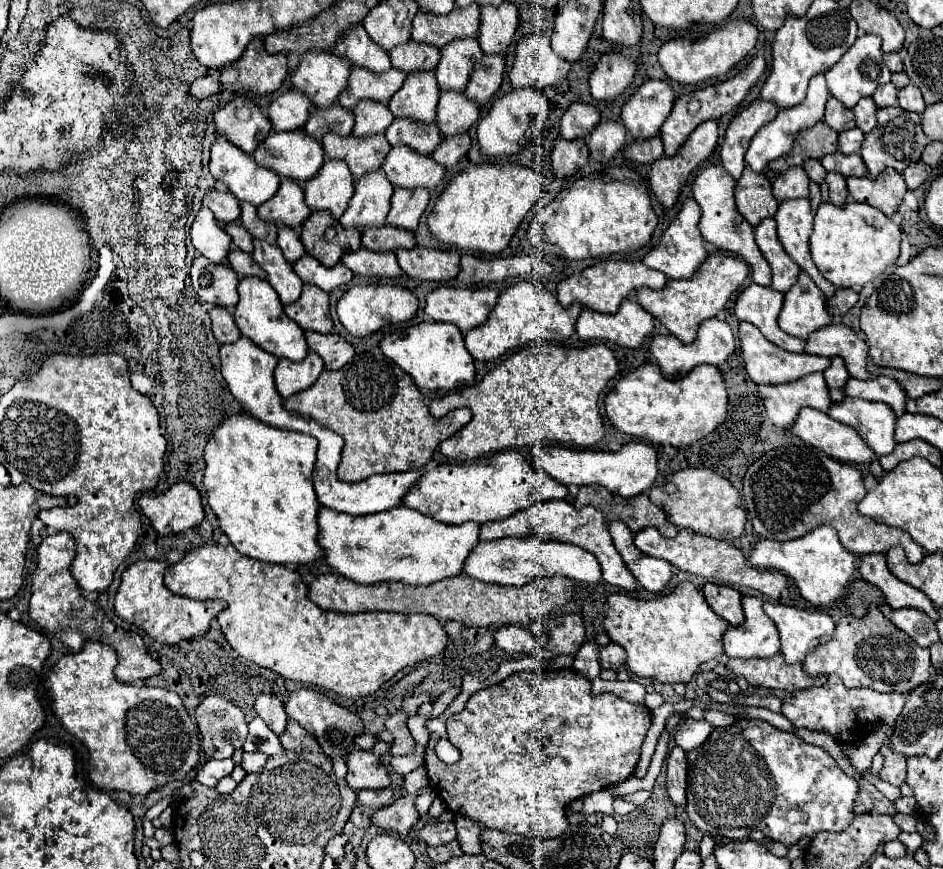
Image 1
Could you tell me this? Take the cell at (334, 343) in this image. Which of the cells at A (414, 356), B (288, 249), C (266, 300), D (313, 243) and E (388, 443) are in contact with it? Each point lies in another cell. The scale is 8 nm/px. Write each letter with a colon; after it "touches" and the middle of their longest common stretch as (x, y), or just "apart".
A: apart
B: apart
C: touches (306, 341)
D: apart
E: touches (341, 367)

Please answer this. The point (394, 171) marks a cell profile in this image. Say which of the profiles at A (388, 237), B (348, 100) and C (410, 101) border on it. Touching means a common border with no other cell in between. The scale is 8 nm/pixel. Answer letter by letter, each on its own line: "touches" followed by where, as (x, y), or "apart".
A: apart
B: apart
C: apart

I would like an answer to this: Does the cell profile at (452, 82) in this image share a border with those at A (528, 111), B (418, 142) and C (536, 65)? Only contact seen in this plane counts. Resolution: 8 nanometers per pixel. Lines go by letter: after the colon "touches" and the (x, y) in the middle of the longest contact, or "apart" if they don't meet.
A: apart
B: apart
C: apart

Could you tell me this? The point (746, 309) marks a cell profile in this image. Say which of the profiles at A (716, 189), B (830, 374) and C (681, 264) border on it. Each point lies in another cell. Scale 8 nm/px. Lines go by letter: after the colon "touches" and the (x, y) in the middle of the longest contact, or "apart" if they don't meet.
A: touches (760, 284)
B: apart
C: apart

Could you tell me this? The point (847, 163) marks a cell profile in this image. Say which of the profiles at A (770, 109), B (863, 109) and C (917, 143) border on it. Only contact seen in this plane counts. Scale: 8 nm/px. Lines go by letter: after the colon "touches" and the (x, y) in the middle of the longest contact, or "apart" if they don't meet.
A: apart
B: apart
C: touches (864, 163)

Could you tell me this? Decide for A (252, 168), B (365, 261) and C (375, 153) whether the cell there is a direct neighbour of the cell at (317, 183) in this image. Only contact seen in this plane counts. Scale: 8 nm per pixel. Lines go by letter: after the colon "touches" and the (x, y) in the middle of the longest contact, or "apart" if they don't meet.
A: apart
B: apart
C: touches (346, 165)

